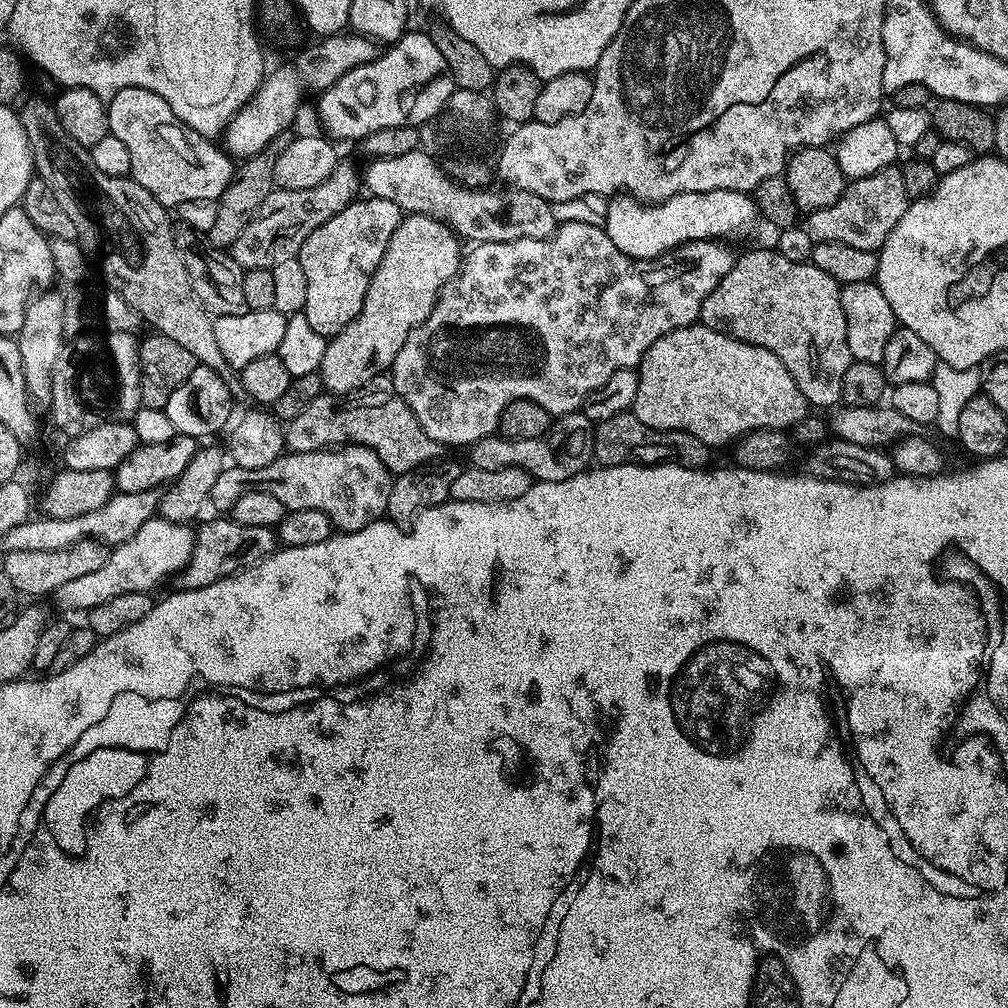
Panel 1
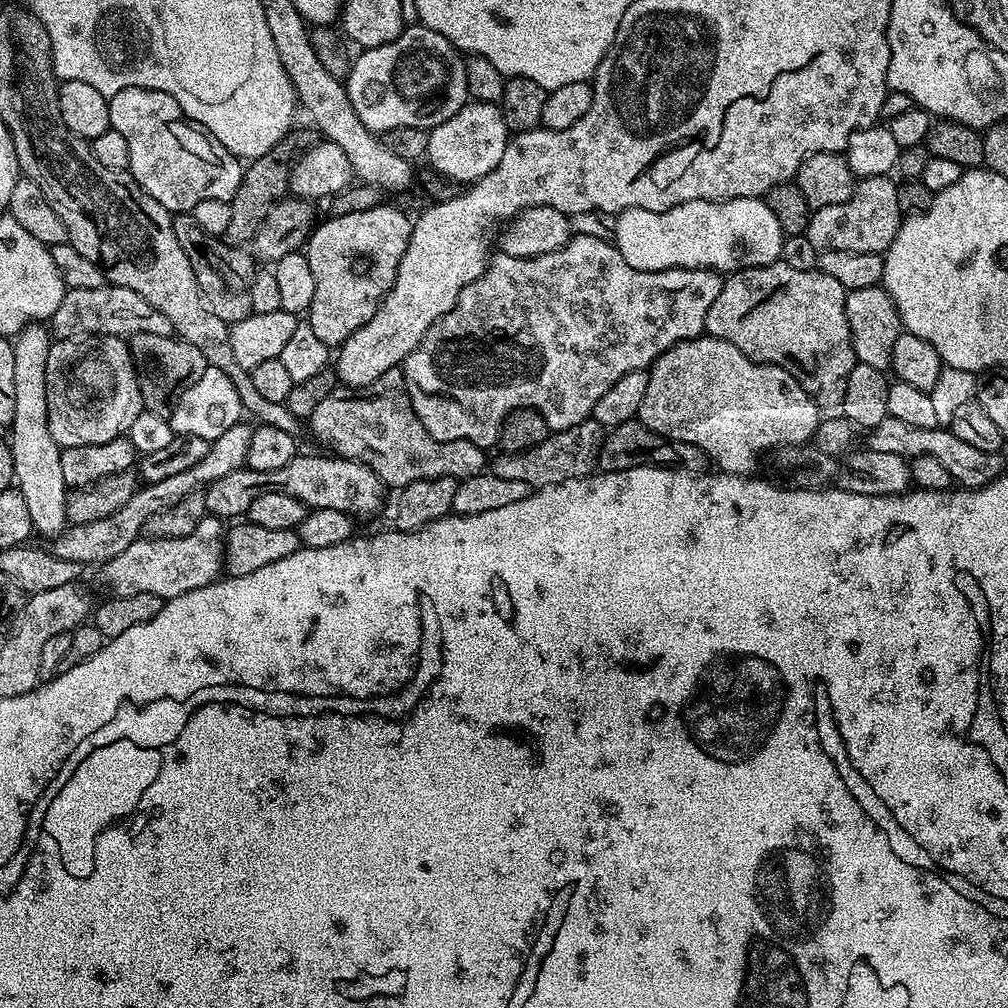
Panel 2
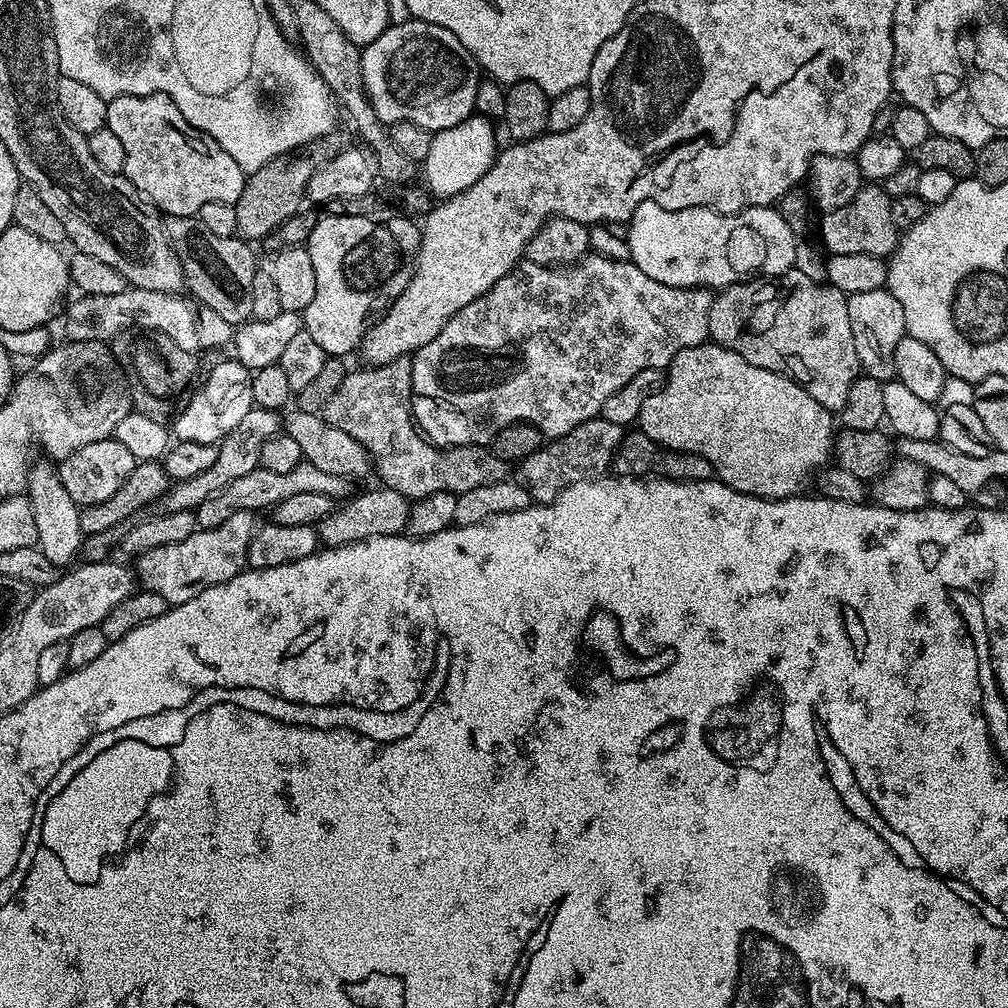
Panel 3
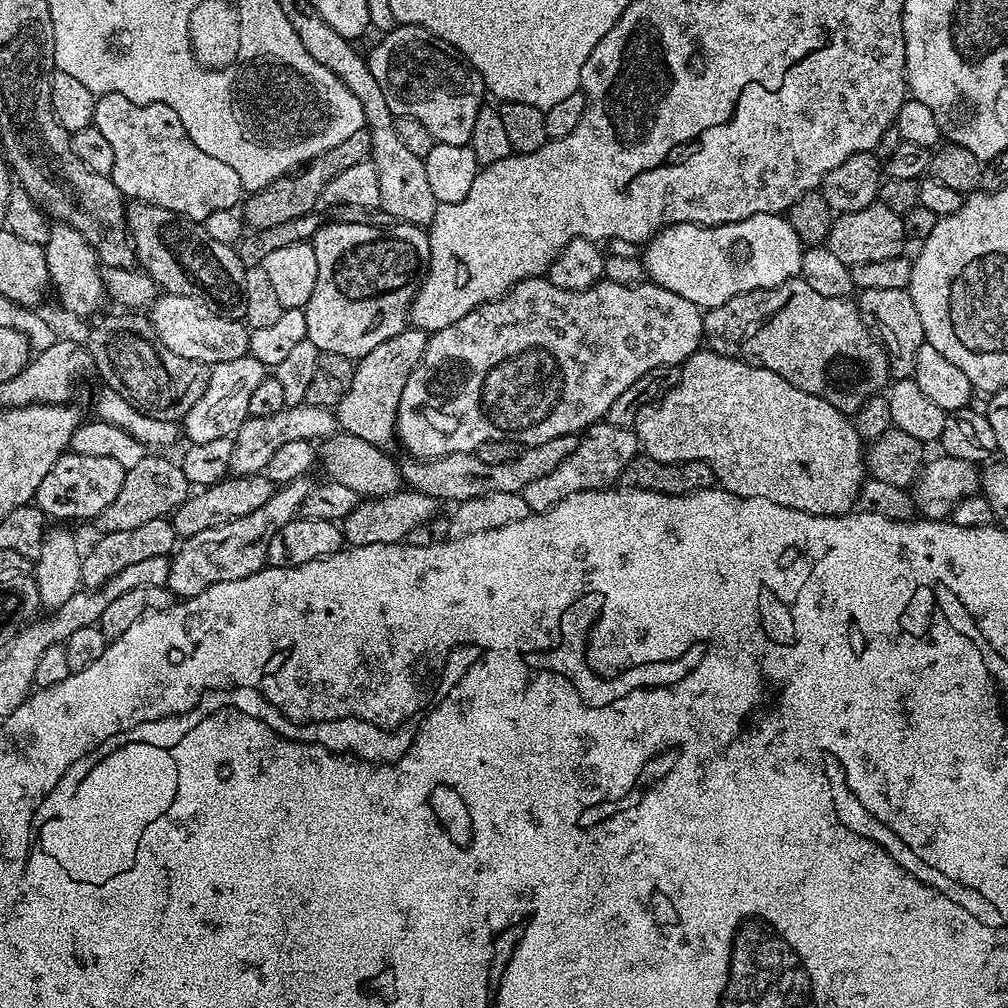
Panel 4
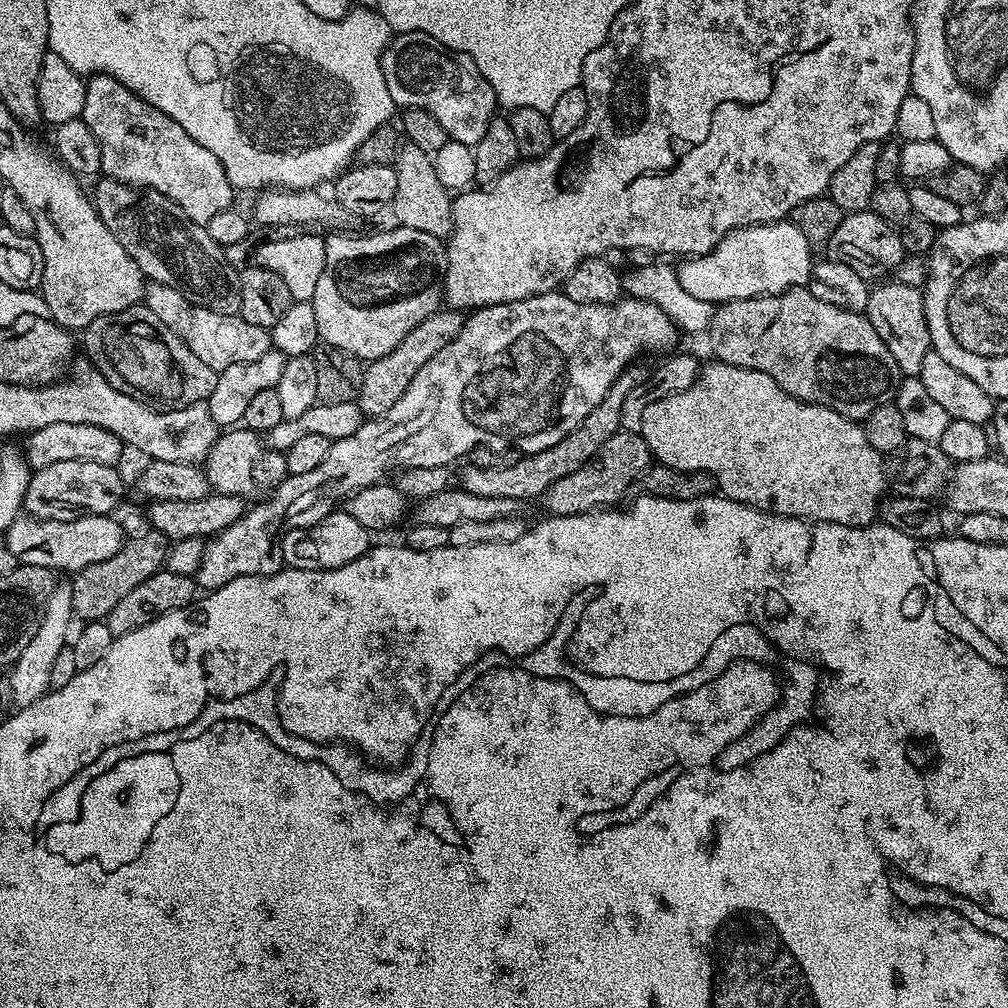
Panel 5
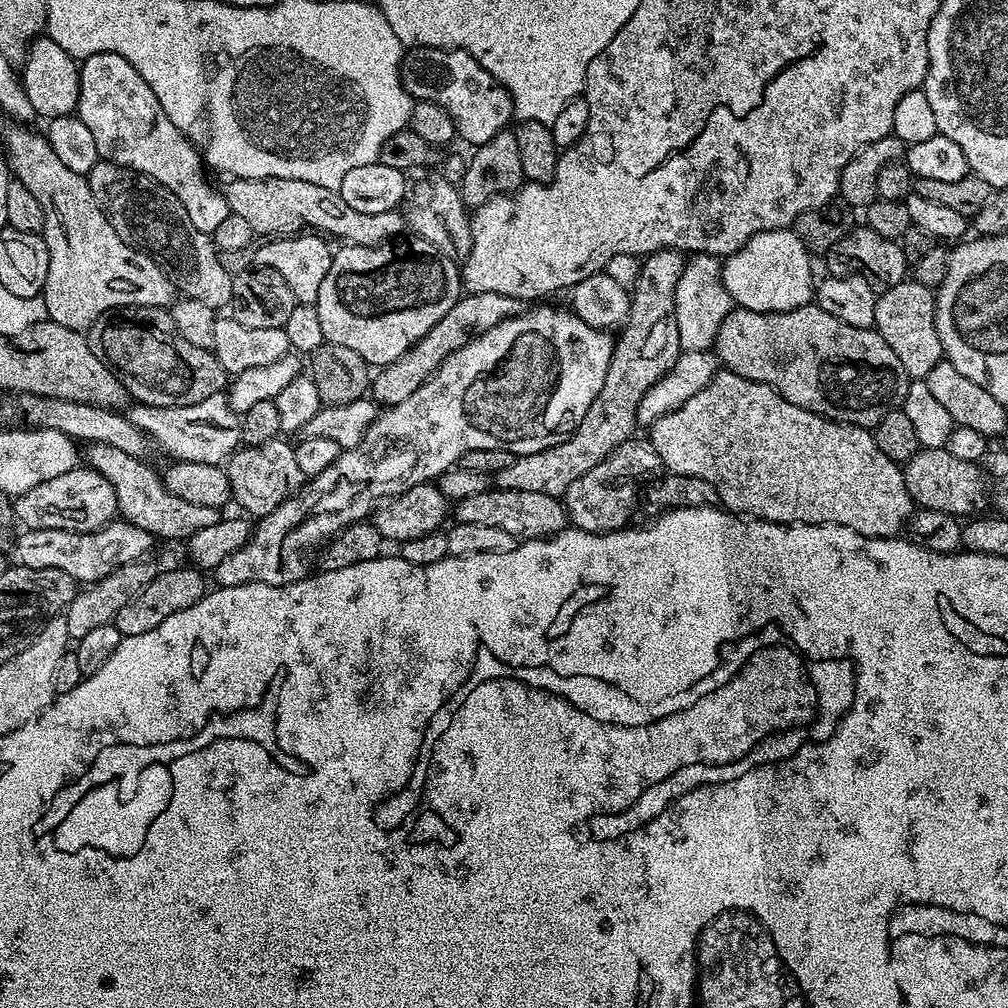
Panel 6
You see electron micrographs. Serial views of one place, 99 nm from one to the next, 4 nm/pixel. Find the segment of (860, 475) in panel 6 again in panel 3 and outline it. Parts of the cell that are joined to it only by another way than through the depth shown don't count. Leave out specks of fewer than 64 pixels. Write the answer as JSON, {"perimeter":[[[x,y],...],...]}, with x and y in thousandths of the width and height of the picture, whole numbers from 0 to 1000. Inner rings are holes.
{"perimeter":[[[699,339],[677,347],[666,357],[661,366],[659,380],[655,382],[652,389],[645,391],[645,395],[641,395],[641,399],[637,399],[633,425],[634,428],[641,431],[641,435],[653,438],[659,444],[664,444],[666,448],[676,450],[688,448],[696,454],[700,454],[706,459],[707,469],[712,473],[714,479],[722,480],[728,486],[739,488],[745,492],[757,492],[759,496],[779,496],[781,492],[801,489],[803,487],[802,479],[805,478],[806,471],[808,471],[808,476],[811,469],[822,459],[820,456],[821,454],[823,456],[827,448],[825,417],[827,417],[826,410],[816,405],[812,399],[808,399],[808,395],[804,395],[804,391],[799,387],[798,382],[791,381],[789,377],[785,377],[783,373],[776,369],[765,369],[756,363],[744,363],[744,359],[740,359],[740,355],[728,351],[728,347],[717,345],[715,341]]]}

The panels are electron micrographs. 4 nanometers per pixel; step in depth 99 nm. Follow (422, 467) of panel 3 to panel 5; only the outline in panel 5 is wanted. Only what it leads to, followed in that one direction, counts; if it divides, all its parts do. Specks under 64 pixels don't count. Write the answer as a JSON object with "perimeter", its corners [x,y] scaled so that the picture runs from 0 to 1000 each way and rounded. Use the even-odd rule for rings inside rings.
{"perimeter":[[[436,306],[421,317],[416,317],[403,331],[397,333],[396,341],[379,355],[366,358],[358,372],[355,400],[358,408],[367,415],[380,413],[398,397],[403,384],[415,369],[439,343],[446,340],[456,330],[460,313],[449,306]],[[565,428],[560,434],[563,436],[563,440],[560,440],[560,436],[552,438],[552,448],[543,443],[538,446],[540,452],[536,452],[536,447],[532,447],[532,456],[528,456],[527,449],[521,449],[513,453],[511,459],[502,463],[475,463],[467,458],[461,459],[462,462],[458,463],[454,470],[455,483],[463,489],[479,493],[510,494],[517,498],[528,494],[535,495],[554,474],[568,469],[581,458],[579,448],[583,448],[583,433],[571,433],[569,428]]]}

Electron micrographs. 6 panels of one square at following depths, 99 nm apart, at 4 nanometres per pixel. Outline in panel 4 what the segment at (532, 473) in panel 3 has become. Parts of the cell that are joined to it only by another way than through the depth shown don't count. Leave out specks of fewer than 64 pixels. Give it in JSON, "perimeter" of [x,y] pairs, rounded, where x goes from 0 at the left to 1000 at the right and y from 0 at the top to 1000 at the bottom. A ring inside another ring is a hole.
{"perimeter":[[[602,419],[585,422],[574,434],[572,444],[560,457],[554,458],[554,462],[538,474],[533,474],[521,482],[518,491],[525,509],[546,506],[570,488],[608,483],[614,477],[623,457],[627,455],[627,444],[623,444],[623,440],[629,440],[635,444],[635,436],[631,434],[627,425],[609,423]]]}

